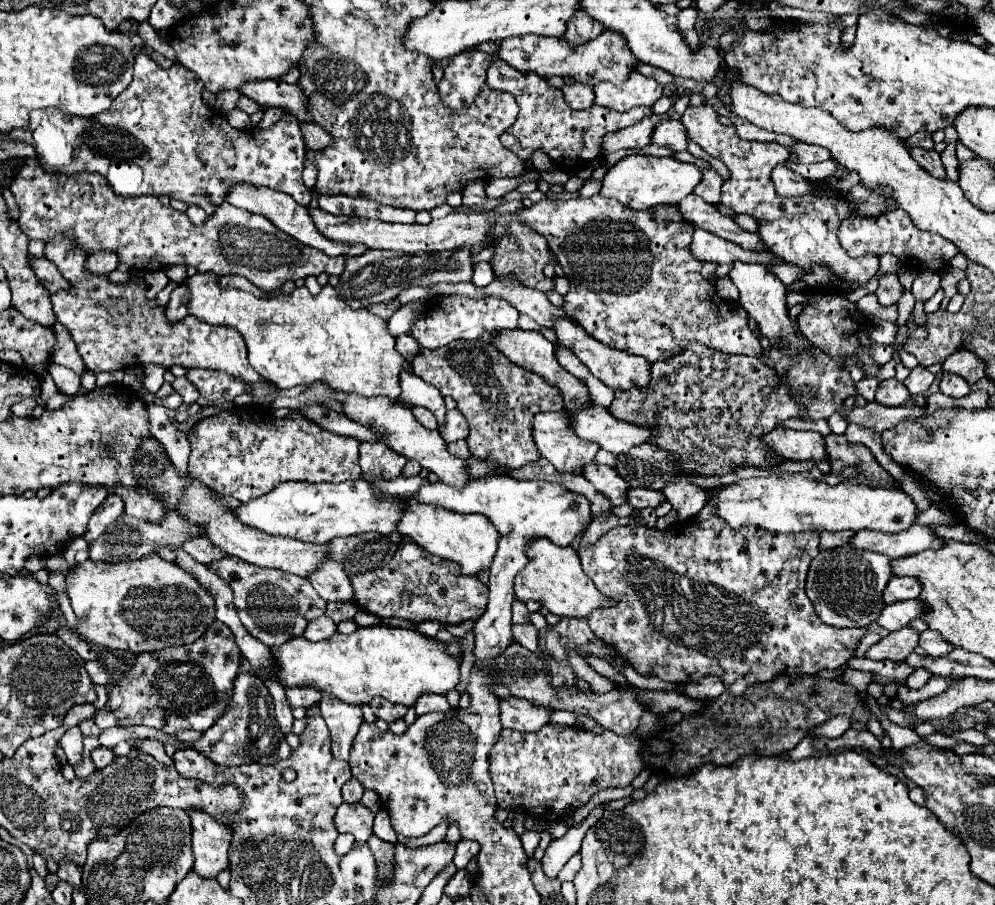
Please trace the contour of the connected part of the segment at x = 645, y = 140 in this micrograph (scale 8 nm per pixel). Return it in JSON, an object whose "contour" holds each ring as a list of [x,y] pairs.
{"contour":[[[652,114],[652,116],[640,120],[634,126],[610,132],[610,134],[604,136],[602,150],[604,152],[616,152],[616,150],[622,150],[622,148],[644,148],[652,142],[654,126],[660,124],[662,120],[668,120],[668,118],[670,118],[668,114],[660,114],[660,116]]]}

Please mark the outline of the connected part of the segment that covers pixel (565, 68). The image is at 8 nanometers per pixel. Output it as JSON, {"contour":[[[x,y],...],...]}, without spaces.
{"contour":[[[604,30],[602,36],[580,46],[566,44],[562,38],[516,36],[502,42],[498,56],[506,60],[510,66],[518,68],[520,72],[536,72],[542,78],[570,76],[576,82],[584,82],[584,84],[598,84],[604,80],[612,84],[622,84],[622,80],[626,80],[626,76],[634,72],[638,66],[638,58],[630,52],[626,38],[612,30]]]}

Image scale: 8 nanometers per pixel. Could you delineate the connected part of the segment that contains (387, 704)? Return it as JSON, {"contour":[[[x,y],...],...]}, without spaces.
{"contour":[[[374,698],[374,700],[370,700],[370,708],[372,708],[374,714],[376,714],[380,720],[384,720],[384,722],[396,722],[396,720],[404,718],[404,714],[406,714],[406,710],[408,710],[406,706],[394,704],[394,702],[386,700],[386,698]]]}

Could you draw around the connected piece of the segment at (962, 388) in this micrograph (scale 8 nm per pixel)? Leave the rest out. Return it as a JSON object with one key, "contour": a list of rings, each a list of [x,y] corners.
{"contour":[[[944,372],[942,374],[942,380],[940,380],[940,390],[952,398],[962,398],[970,392],[970,384],[966,380],[962,380],[960,376],[956,374],[950,374],[950,372]]]}

